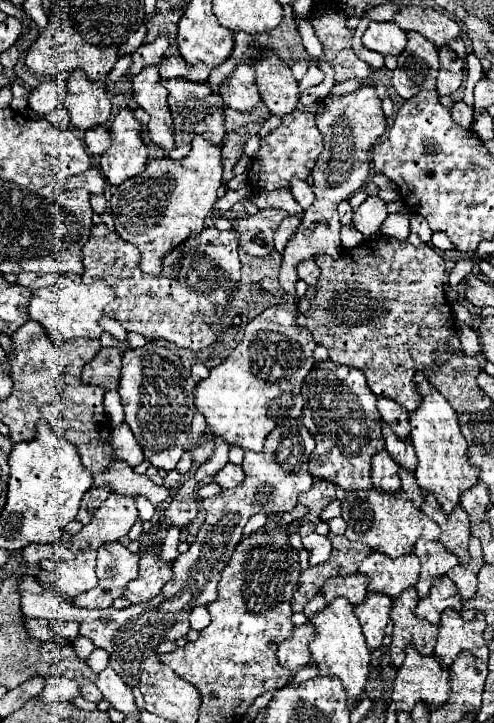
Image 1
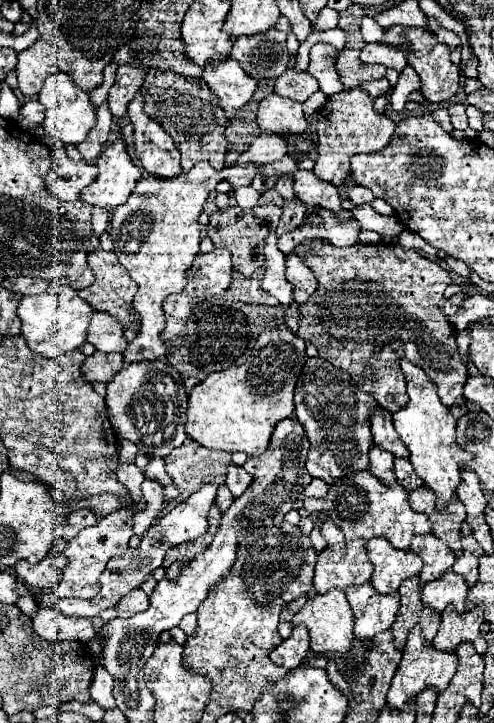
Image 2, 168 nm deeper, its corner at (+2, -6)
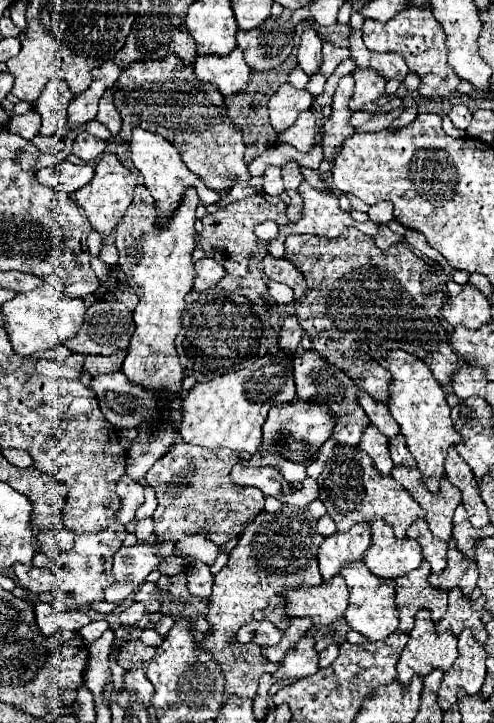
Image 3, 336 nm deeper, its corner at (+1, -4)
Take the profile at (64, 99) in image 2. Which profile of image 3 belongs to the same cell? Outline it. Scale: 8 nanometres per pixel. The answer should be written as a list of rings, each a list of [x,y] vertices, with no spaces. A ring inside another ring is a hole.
[[[51,80],[35,102],[35,110],[41,114],[43,124],[41,136],[65,136],[69,130],[67,106],[73,100],[73,94],[65,80]]]

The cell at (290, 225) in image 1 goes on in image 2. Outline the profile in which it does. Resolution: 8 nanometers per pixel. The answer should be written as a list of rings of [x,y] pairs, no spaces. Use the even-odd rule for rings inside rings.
[[[286,200],[284,202],[284,212],[282,212],[280,224],[276,228],[276,234],[282,236],[284,232],[290,232],[290,230],[298,228],[304,222],[306,212],[308,212],[308,208],[300,200]]]

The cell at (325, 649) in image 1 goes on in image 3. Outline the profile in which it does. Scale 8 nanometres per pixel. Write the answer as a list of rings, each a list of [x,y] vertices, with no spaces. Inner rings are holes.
[[[335,576],[331,582],[323,582],[315,588],[301,588],[301,590],[287,590],[283,594],[287,600],[285,612],[293,618],[311,618],[313,624],[331,626],[343,618],[349,594],[345,588],[345,580]]]

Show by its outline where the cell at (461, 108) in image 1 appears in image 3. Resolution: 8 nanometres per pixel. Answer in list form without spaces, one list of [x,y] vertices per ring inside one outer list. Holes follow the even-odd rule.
[[[457,104],[457,106],[453,106],[449,110],[449,118],[455,124],[455,128],[465,130],[469,126],[469,122],[471,122],[471,112],[469,112],[469,108],[465,104]]]

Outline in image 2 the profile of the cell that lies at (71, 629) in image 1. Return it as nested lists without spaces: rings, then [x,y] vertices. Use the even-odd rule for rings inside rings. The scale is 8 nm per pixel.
[[[38,608],[32,616],[32,624],[38,636],[46,640],[80,640],[88,642],[96,636],[90,618],[64,616],[58,608]]]

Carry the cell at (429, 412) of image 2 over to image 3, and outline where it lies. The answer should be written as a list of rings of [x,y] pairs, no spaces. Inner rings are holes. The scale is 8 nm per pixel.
[[[375,346],[369,350],[369,354],[393,374],[391,384],[391,400],[389,410],[395,422],[401,426],[401,434],[407,438],[407,448],[413,454],[417,468],[423,474],[423,482],[431,492],[437,492],[441,476],[445,476],[445,456],[449,454],[449,448],[459,444],[461,436],[453,430],[451,424],[451,408],[445,402],[445,392],[441,384],[433,378],[433,372],[421,362],[417,356],[407,354],[403,350],[377,350]]]

